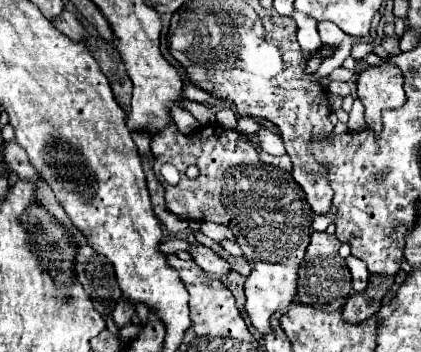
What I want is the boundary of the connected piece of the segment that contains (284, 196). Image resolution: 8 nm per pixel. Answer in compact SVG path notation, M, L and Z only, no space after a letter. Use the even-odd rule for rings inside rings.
M170 120L170 124L164 130L154 134L150 152L154 156L154 174L166 190L164 198L166 198L166 208L170 212L174 212L176 216L180 216L184 220L188 220L188 218L198 220L198 222L212 220L218 224L226 224L234 230L234 238L236 238L238 246L242 248L242 256L252 266L252 272L244 284L244 290L246 290L244 308L246 308L246 314L250 316L252 326L260 334L268 334L270 316L274 314L274 310L288 308L292 304L292 298L296 296L298 268L300 268L300 262L304 260L304 252L306 252L306 246L310 240L312 210L310 210L310 204L306 202L304 190L294 182L292 174L286 174L284 170L278 170L274 166L260 162L258 150L254 148L254 144L250 142L250 138L246 134L242 134L238 130L226 130L218 122L200 126L198 130L190 132L190 134L182 134L176 130L176 124ZM166 162L174 164L180 172L180 182L176 186L166 184L166 180L160 174L160 166ZM190 164L198 166L198 170L200 170L200 176L196 180L190 180L184 174Z

